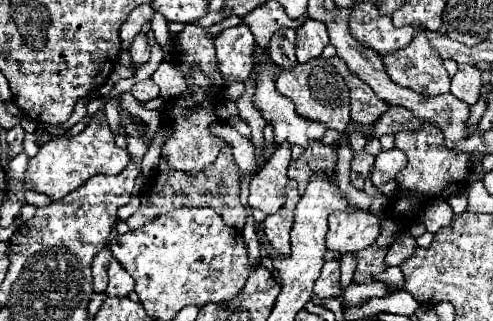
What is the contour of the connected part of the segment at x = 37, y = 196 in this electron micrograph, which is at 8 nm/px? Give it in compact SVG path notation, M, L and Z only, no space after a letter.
M22 183L22 191L24 191L24 197L26 197L26 203L30 205L36 205L36 207L44 207L44 205L50 205L50 197L44 195L44 193L32 193L30 189L26 189L26 185Z

